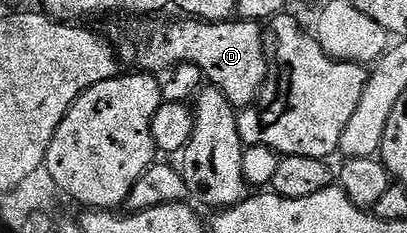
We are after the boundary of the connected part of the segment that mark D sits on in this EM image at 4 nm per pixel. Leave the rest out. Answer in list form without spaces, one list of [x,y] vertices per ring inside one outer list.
[[[180,20],[184,22],[156,22],[153,26],[132,26],[124,34],[124,39],[118,42],[118,58],[121,63],[127,64],[129,62],[129,67],[136,68],[139,67],[141,71],[144,72],[160,72],[156,70],[164,70],[164,72],[171,71],[179,63],[189,62],[192,65],[197,65],[201,70],[203,77],[207,79],[211,85],[216,86],[223,94],[228,98],[228,103],[237,108],[248,108],[253,105],[252,102],[260,94],[260,89],[264,86],[264,77],[268,74],[268,66],[270,70],[270,59],[267,54],[264,53],[264,30],[262,29],[261,23],[259,22],[249,22],[247,20],[229,20],[226,22],[202,22],[199,20]]]

